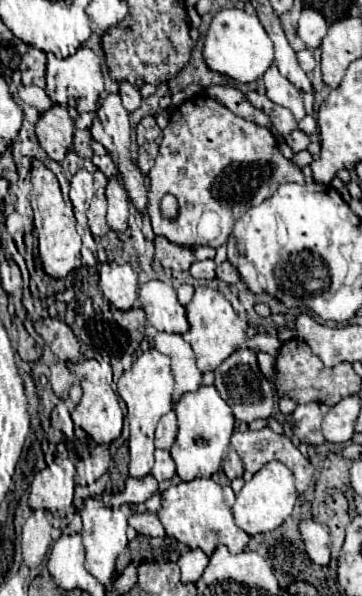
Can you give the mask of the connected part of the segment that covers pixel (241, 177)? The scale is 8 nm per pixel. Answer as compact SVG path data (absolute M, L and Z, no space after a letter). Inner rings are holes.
M192 96L186 102L182 102L170 116L170 122L164 130L160 152L156 156L156 162L150 170L150 192L148 192L148 214L152 220L154 234L166 236L170 242L196 248L196 246L210 246L218 248L222 246L230 232L234 222L252 206L258 206L266 198L270 198L276 188L284 182L298 182L304 184L304 174L300 166L296 166L292 160L286 160L280 150L274 134L266 126L258 126L254 122L248 122L234 112L230 112L226 106L218 104L210 96ZM164 194L176 196L180 204L180 216L176 220L166 220L160 214L160 200Z

